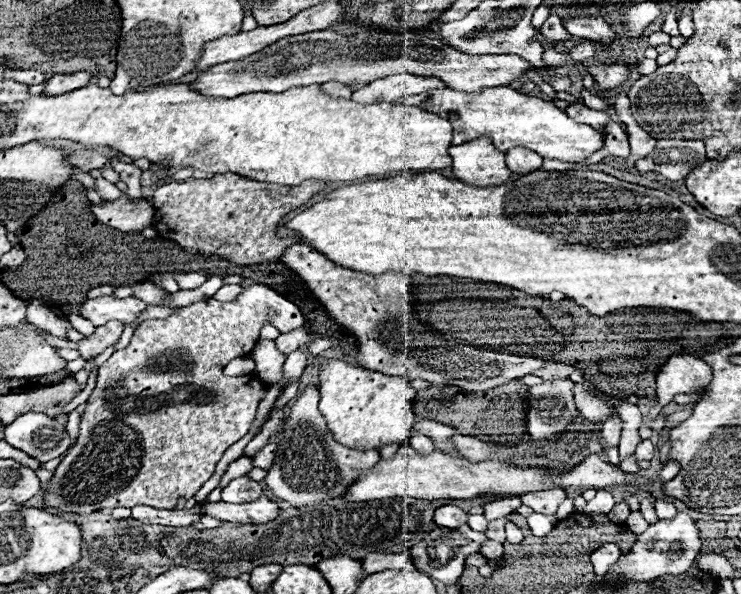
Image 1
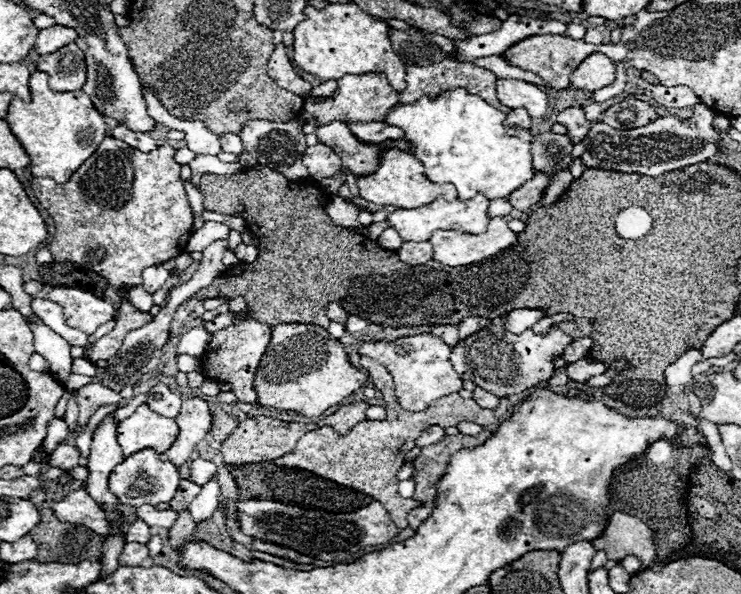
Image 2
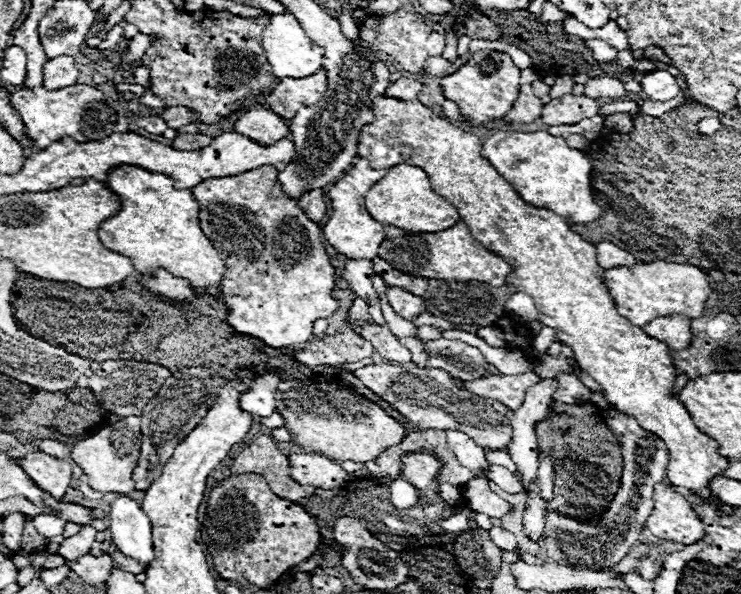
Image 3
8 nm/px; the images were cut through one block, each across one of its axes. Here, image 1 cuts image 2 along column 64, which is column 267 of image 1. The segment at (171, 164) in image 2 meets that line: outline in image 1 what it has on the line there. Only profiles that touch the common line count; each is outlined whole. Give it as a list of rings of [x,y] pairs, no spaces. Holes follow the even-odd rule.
[[[234,172],[214,174],[212,178],[192,178],[186,182],[170,182],[160,186],[154,196],[154,228],[160,236],[174,240],[190,254],[220,256],[240,266],[276,260],[294,244],[304,242],[300,236],[278,238],[278,222],[298,206],[306,204],[314,194],[322,192],[326,182],[308,180],[300,186],[282,186],[256,182]]]

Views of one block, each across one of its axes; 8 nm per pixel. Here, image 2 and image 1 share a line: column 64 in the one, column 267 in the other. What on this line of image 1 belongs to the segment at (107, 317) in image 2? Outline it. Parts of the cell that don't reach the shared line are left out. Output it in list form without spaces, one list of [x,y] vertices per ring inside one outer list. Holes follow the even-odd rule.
[[[252,284],[248,288],[242,290],[242,294],[232,300],[232,302],[218,302],[214,298],[202,300],[202,302],[194,302],[190,306],[184,306],[178,310],[178,314],[170,314],[164,320],[144,320],[142,324],[138,324],[138,328],[134,330],[134,336],[130,340],[130,344],[124,350],[114,352],[108,362],[104,362],[98,370],[98,382],[96,388],[92,392],[92,396],[86,402],[86,410],[82,414],[82,422],[78,428],[78,438],[76,444],[66,452],[66,456],[62,458],[62,462],[58,464],[58,468],[54,470],[50,482],[44,488],[44,508],[60,508],[62,512],[70,512],[70,514],[90,514],[90,512],[98,512],[98,510],[114,510],[114,508],[132,508],[136,504],[146,504],[152,508],[166,508],[172,510],[178,504],[178,498],[192,498],[194,492],[214,474],[214,468],[218,464],[218,460],[222,458],[224,450],[228,446],[232,446],[234,442],[238,442],[242,436],[248,434],[252,420],[256,416],[256,408],[258,402],[264,398],[266,394],[266,386],[255,376],[244,375],[238,377],[224,376],[222,368],[238,356],[248,356],[260,336],[260,324],[256,322],[256,310],[258,306],[266,306],[266,300],[286,300],[284,296],[280,296],[278,292],[274,292],[272,288],[264,286],[264,284]]]

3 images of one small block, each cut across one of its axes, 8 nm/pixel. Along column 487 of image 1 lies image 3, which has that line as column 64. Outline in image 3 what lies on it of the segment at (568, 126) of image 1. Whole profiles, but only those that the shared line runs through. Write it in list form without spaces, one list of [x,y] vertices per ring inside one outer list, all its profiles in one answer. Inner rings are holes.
[[[74,84],[62,90],[46,90],[42,86],[20,88],[10,94],[10,104],[20,114],[26,136],[34,140],[36,148],[48,148],[48,144],[64,136],[72,140],[102,140],[114,132],[128,132],[128,116],[120,104],[102,90],[86,84]]]

